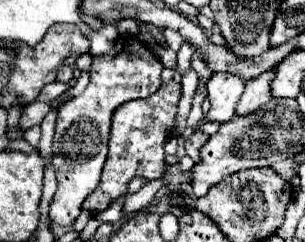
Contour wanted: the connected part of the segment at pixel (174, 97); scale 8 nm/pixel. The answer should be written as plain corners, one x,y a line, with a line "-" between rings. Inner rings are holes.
165,81
157,93
147,99
137,99
121,105
113,113
111,139
109,139
109,157
103,167
101,183
85,199
83,209
97,215
105,211
113,201
127,193
127,185
133,177
143,177
147,181
161,179
165,175
163,161
163,141
171,135
177,115
177,101
181,97
181,85
175,81

